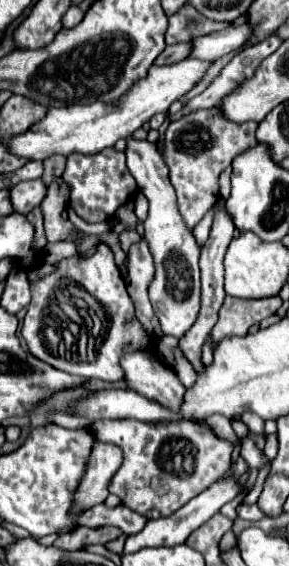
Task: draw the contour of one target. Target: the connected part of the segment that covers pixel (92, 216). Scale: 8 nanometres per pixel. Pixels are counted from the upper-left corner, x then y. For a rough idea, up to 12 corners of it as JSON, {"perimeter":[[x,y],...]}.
{"perimeter":[[71,154],[61,178],[89,224],[137,192],[125,154]]}

